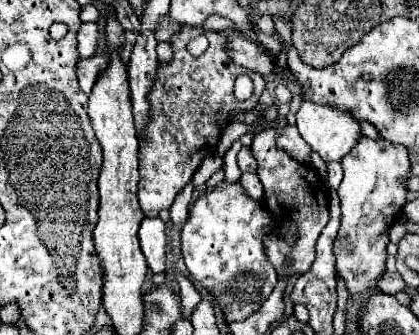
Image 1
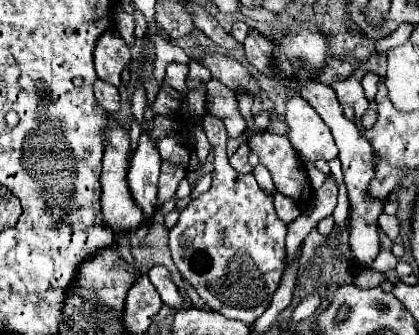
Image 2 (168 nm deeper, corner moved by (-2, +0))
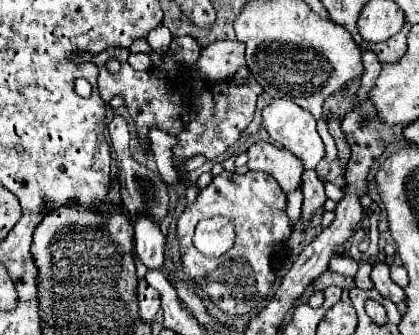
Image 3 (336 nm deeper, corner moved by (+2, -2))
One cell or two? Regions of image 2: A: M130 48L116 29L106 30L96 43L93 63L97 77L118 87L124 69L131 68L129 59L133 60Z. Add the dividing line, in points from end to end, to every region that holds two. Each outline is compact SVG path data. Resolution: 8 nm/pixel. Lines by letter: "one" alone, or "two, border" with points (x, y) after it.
A: one

